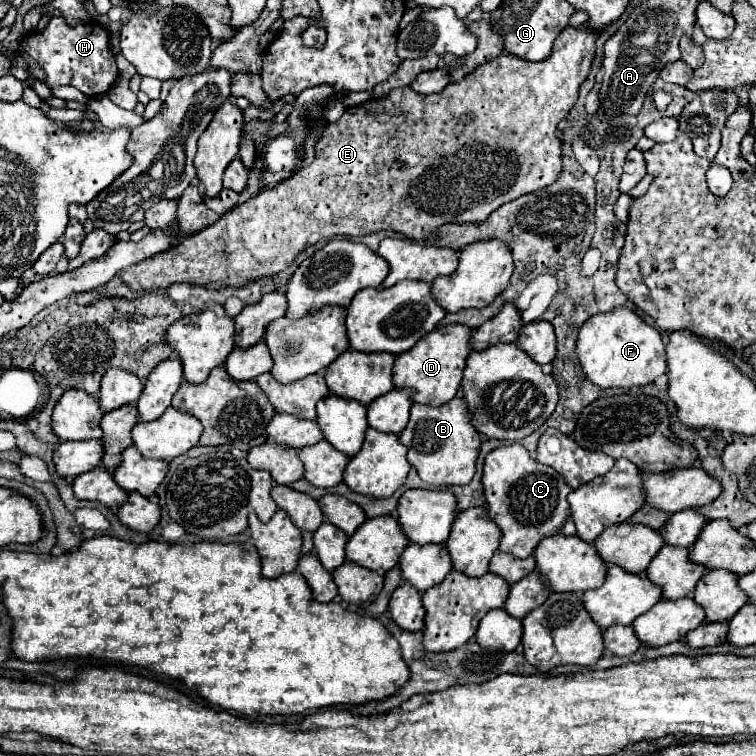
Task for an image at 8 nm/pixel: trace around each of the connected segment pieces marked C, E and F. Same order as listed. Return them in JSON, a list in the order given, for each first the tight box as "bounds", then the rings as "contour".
[{"bounds":[482,443,572,559],"contour":[[[520,443],[498,447],[486,455],[482,483],[488,511],[494,523],[502,529],[500,551],[512,553],[518,559],[532,555],[538,541],[558,533],[570,517],[566,497],[572,487],[558,471],[532,459]]]},{"bounds":[118,23,598,293],"contour":[[[582,23],[578,27],[568,25],[560,33],[560,37],[554,41],[552,55],[544,61],[530,63],[526,59],[518,59],[516,55],[502,53],[494,61],[490,61],[490,63],[478,67],[476,71],[472,71],[470,75],[466,75],[460,83],[452,81],[450,85],[446,85],[446,89],[442,93],[422,95],[410,87],[402,87],[402,89],[394,89],[386,97],[376,99],[376,113],[370,113],[362,107],[348,107],[340,121],[328,125],[328,133],[324,133],[322,139],[316,143],[316,157],[308,167],[296,171],[288,181],[282,181],[282,185],[278,185],[274,189],[266,189],[260,195],[248,199],[244,205],[234,207],[232,211],[222,215],[214,225],[202,229],[200,233],[196,233],[192,237],[186,237],[178,247],[168,251],[168,255],[158,255],[158,257],[152,257],[150,261],[142,261],[134,267],[126,267],[118,273],[118,277],[134,293],[136,291],[168,289],[172,283],[190,283],[190,285],[200,285],[200,287],[206,287],[206,285],[244,287],[252,281],[272,277],[274,273],[284,271],[294,261],[294,257],[298,253],[302,253],[306,247],[310,247],[322,239],[328,241],[328,239],[334,239],[338,235],[340,237],[358,237],[358,235],[370,235],[370,233],[378,233],[378,231],[396,231],[408,239],[422,241],[422,239],[430,237],[440,225],[446,225],[446,223],[482,223],[482,221],[486,221],[486,217],[494,209],[502,207],[504,203],[514,201],[526,193],[534,193],[538,189],[544,189],[560,177],[560,171],[562,171],[562,139],[558,135],[558,125],[560,125],[560,121],[564,121],[568,117],[570,109],[576,105],[578,89],[586,81],[592,59],[596,55],[596,39],[598,39],[598,29],[592,31],[588,23]]]},{"bounds":[576,307,668,389],"contour":[[[616,307],[606,313],[592,315],[578,335],[576,353],[580,357],[582,369],[588,379],[606,389],[606,387],[640,387],[652,383],[656,377],[668,371],[666,351],[660,331],[642,321],[632,309]]]}]

